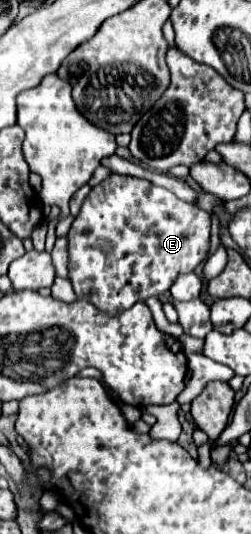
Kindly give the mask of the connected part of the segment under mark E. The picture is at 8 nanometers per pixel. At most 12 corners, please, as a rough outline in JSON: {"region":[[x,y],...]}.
{"region":[[111,174],[69,230],[79,300],[119,314],[209,258],[209,212]]}

